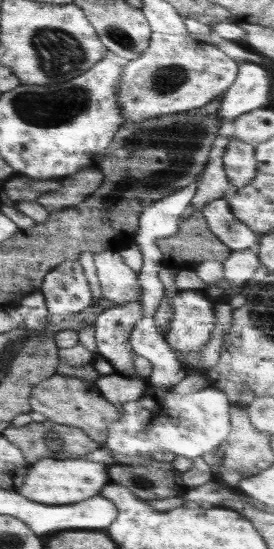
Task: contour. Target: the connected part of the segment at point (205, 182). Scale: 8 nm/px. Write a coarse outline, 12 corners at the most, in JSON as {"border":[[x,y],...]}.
{"border":[[222,154],[209,157],[191,209],[223,199],[232,183]]}

